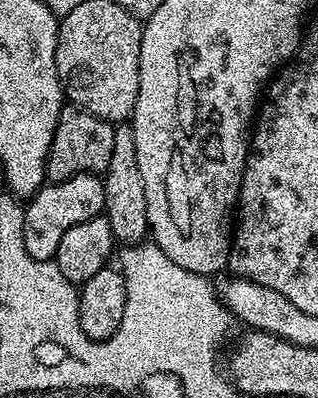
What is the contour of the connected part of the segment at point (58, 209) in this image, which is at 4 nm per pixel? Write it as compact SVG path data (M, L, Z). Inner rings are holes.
M80 173L59 183L47 182L35 195L29 196L24 213L24 249L28 249L36 261L53 259L56 249L60 249L60 240L72 225L80 225L80 221L105 212L102 180L103 176L98 173Z

